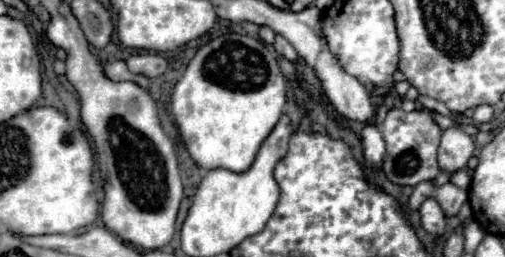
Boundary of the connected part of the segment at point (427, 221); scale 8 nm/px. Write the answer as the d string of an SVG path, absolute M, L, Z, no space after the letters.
M428 197L420 205L420 219L422 219L422 227L432 235L442 235L446 229L446 217L444 217L438 201L432 197Z

